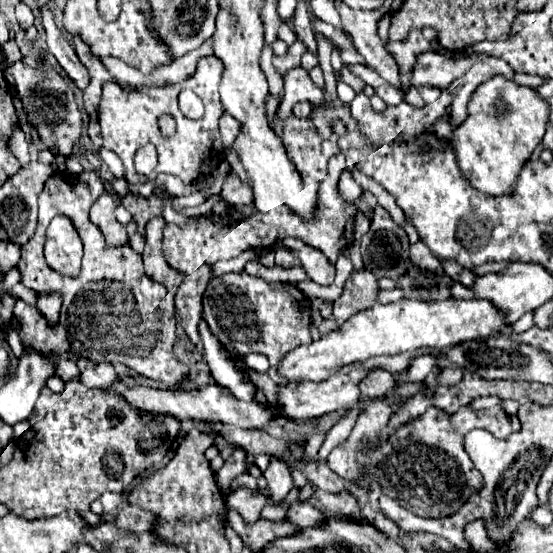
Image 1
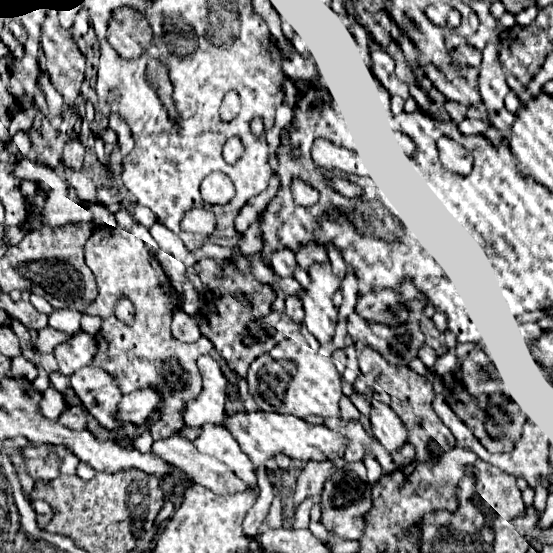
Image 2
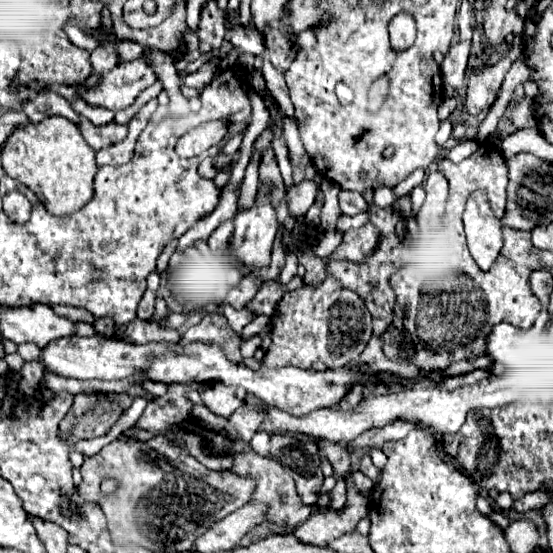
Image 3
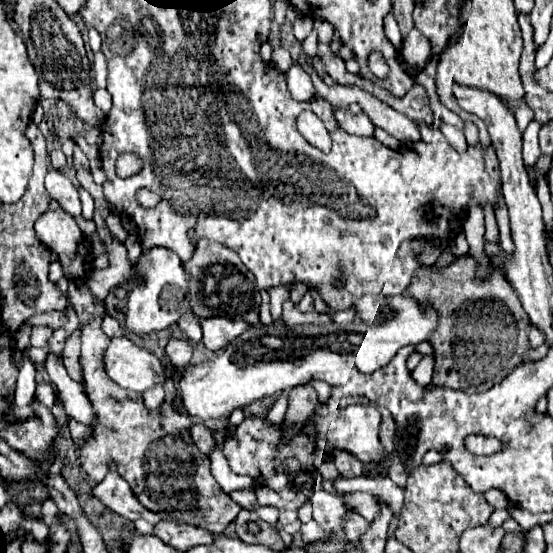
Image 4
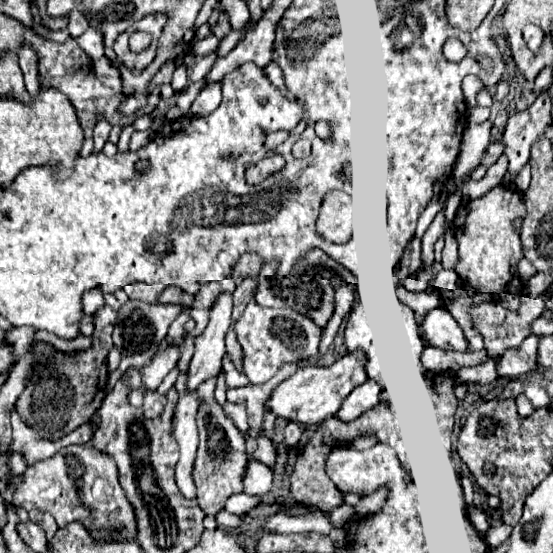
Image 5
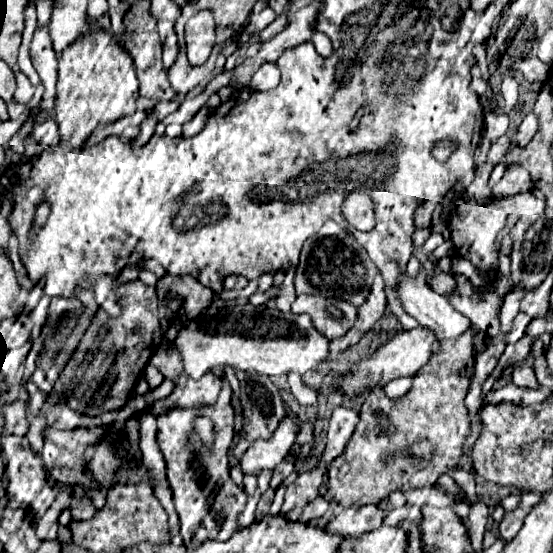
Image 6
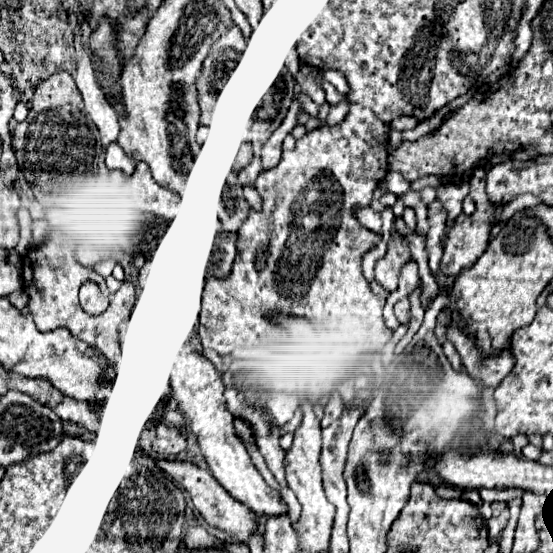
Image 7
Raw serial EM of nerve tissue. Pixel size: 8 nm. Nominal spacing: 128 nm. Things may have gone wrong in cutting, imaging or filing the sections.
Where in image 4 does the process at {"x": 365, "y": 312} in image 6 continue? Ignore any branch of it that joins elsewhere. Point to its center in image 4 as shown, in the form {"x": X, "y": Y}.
{"x": 190, "y": 324}

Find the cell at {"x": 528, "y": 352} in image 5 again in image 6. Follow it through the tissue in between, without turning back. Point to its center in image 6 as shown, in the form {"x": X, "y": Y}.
{"x": 516, "y": 351}

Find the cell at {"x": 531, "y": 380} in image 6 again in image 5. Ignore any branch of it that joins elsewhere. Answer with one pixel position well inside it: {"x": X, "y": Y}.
{"x": 531, "y": 390}

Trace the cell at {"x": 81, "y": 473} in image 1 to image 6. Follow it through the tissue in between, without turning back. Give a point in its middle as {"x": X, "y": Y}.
{"x": 518, "y": 446}

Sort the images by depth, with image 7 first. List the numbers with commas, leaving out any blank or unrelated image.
7, 1, 3, 2, 5, 6, 4

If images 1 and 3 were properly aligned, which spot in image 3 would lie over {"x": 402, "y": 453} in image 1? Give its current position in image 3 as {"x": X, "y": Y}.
{"x": 193, "y": 489}

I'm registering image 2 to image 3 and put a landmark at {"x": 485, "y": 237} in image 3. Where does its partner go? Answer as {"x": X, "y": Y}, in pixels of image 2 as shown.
{"x": 120, "y": 312}

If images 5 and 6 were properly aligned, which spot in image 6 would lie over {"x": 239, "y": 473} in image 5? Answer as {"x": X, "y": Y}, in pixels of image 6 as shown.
{"x": 292, "y": 457}

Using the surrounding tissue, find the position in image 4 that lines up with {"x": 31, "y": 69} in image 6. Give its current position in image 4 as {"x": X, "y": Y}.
{"x": 550, "y": 51}

